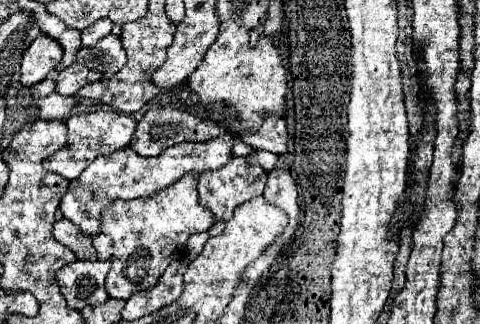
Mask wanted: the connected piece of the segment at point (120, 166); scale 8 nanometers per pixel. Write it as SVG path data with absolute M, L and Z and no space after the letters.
M222 133L206 143L180 143L168 147L166 151L162 151L162 155L150 159L140 157L132 147L124 147L112 155L94 159L78 179L70 181L70 187L60 201L60 211L76 227L80 227L84 235L94 237L100 227L102 211L110 203L114 203L116 199L138 199L138 197L154 195L192 171L200 173L200 171L224 167L232 159L230 155L232 145L234 145L234 135Z

